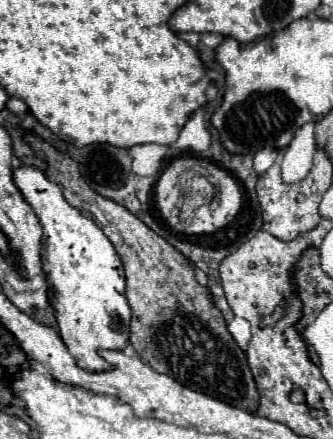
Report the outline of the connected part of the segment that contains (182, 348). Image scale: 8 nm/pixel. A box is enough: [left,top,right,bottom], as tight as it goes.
[23,131,259,411]

